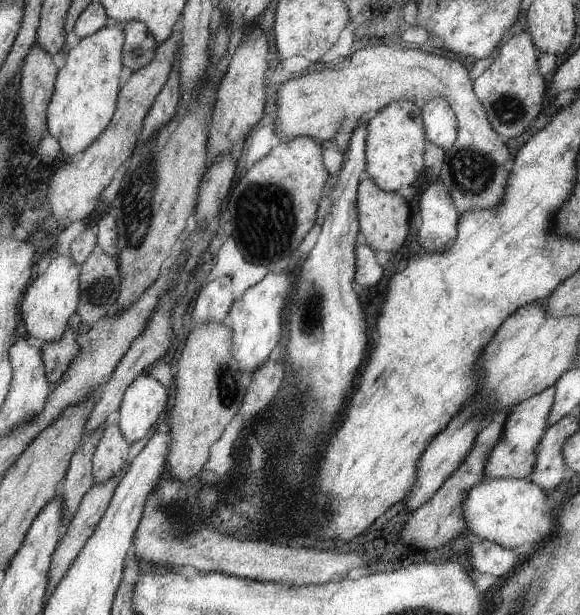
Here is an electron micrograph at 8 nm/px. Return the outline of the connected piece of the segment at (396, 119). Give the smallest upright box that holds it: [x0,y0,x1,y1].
[365,101,425,192]

